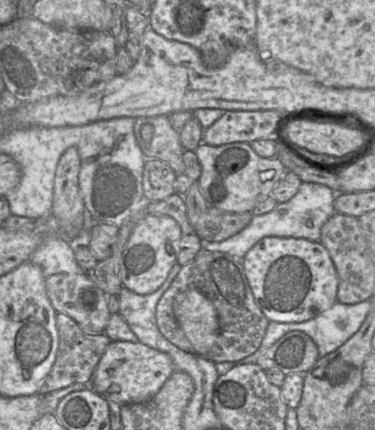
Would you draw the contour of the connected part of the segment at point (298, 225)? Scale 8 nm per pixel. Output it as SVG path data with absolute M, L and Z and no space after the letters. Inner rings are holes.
M302 182L298 193L287 202L278 203L269 213L254 215L250 224L236 235L221 242L203 242L202 249L223 252L243 259L246 253L265 237L305 238L320 241L321 228L335 213L336 193L329 187L312 182Z

